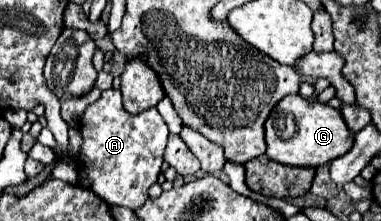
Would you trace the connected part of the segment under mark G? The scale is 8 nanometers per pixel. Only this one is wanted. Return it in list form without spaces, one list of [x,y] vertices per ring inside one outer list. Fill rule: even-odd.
[[[299,94],[285,96],[277,102],[265,122],[265,142],[267,156],[279,164],[287,166],[321,166],[337,156],[343,156],[353,146],[353,136],[345,128],[339,110],[317,100],[305,100]]]

